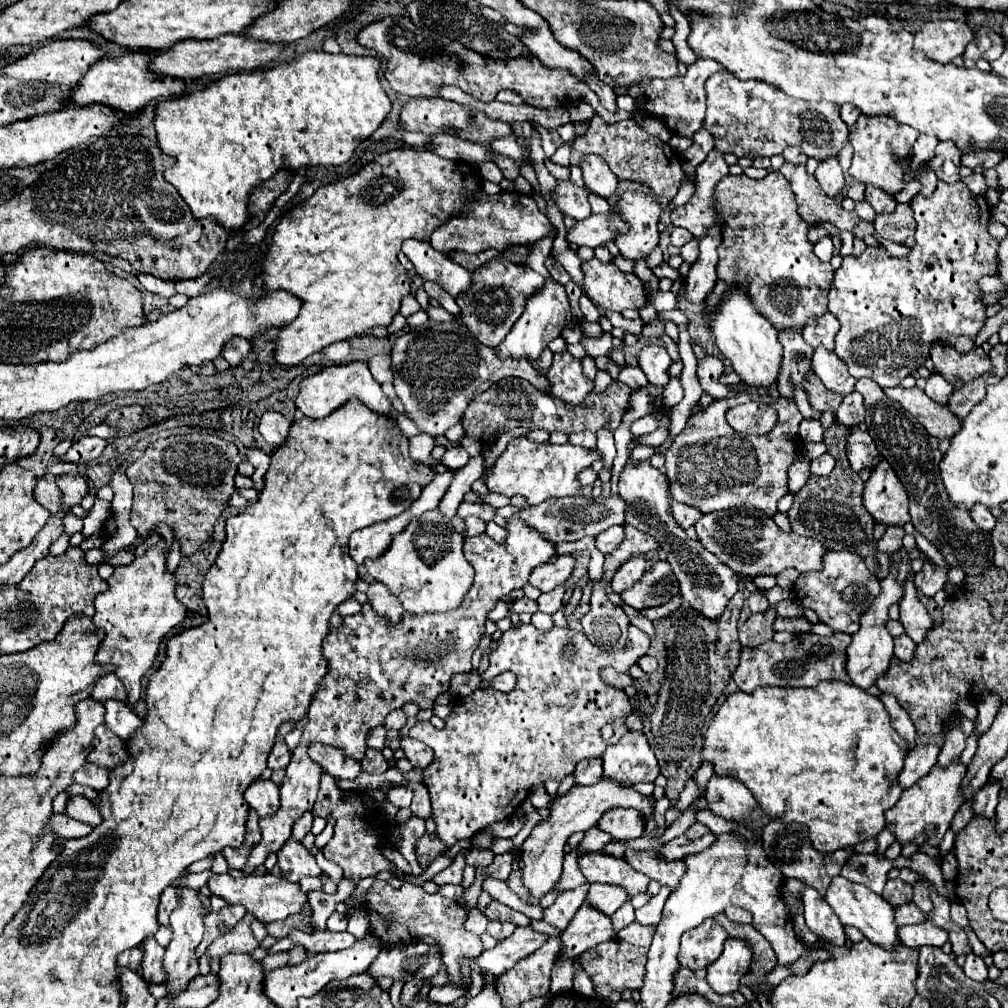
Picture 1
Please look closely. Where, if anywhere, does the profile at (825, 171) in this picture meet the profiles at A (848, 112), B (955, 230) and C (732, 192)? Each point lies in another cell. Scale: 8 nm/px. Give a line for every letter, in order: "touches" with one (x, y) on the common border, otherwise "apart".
A: apart
B: apart
C: apart

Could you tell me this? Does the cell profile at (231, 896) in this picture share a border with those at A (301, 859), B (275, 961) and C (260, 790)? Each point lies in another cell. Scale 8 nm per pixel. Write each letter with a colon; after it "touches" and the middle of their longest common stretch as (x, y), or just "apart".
A: touches (288, 880)
B: apart
C: apart

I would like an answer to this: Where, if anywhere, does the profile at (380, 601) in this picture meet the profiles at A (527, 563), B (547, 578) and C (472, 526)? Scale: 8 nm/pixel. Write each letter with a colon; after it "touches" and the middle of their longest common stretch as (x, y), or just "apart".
A: touches (383, 617)
B: apart
C: apart

